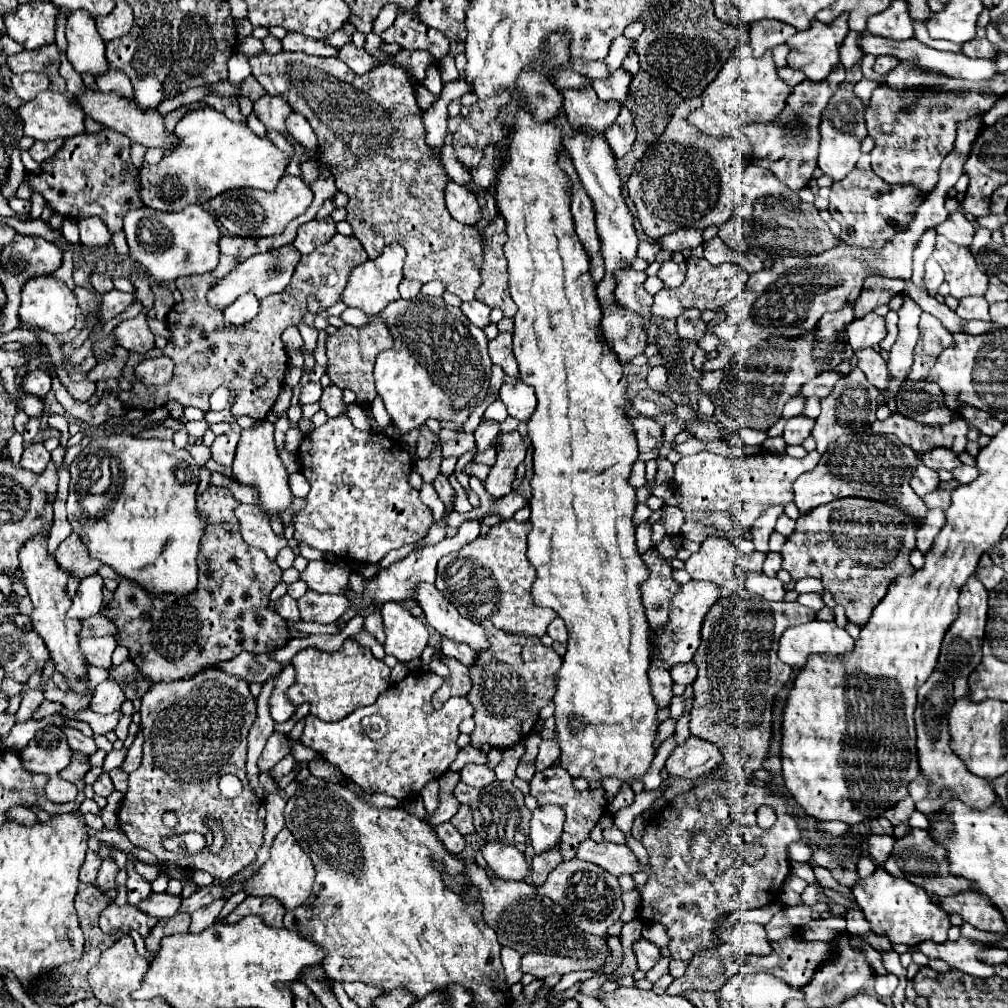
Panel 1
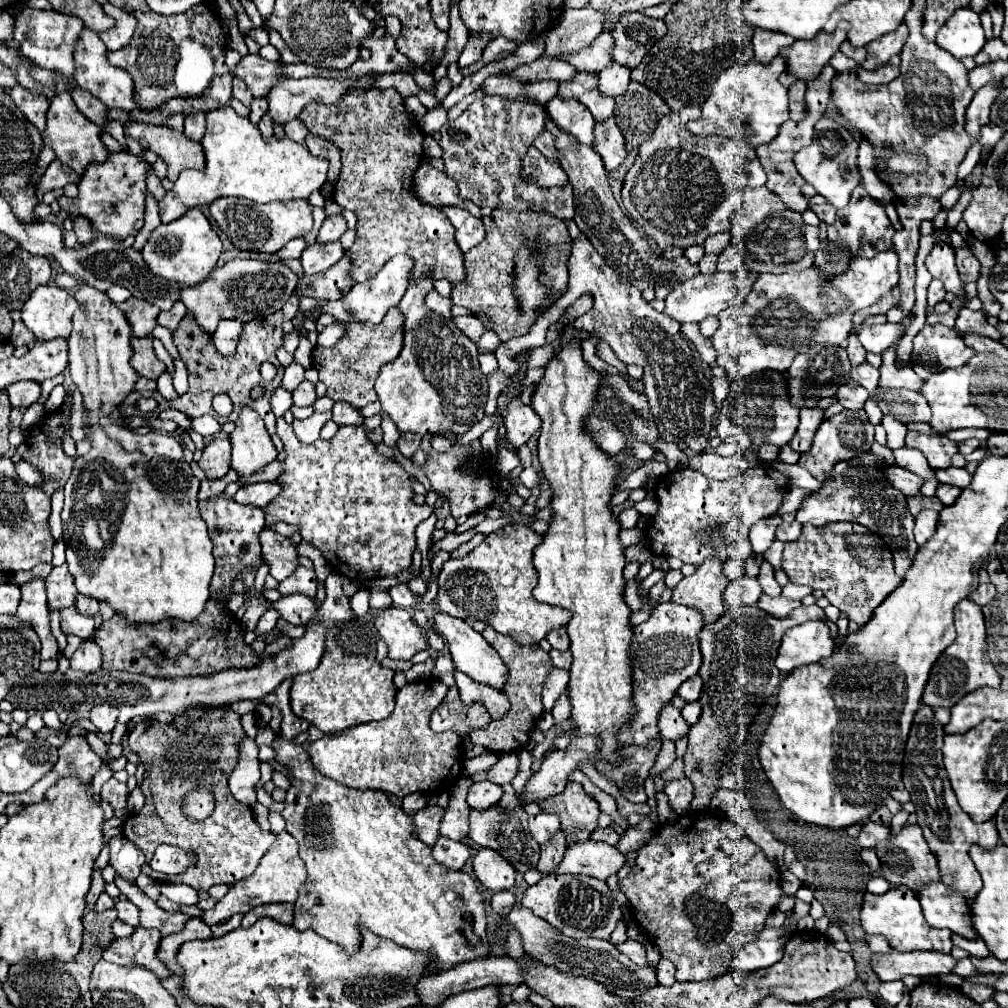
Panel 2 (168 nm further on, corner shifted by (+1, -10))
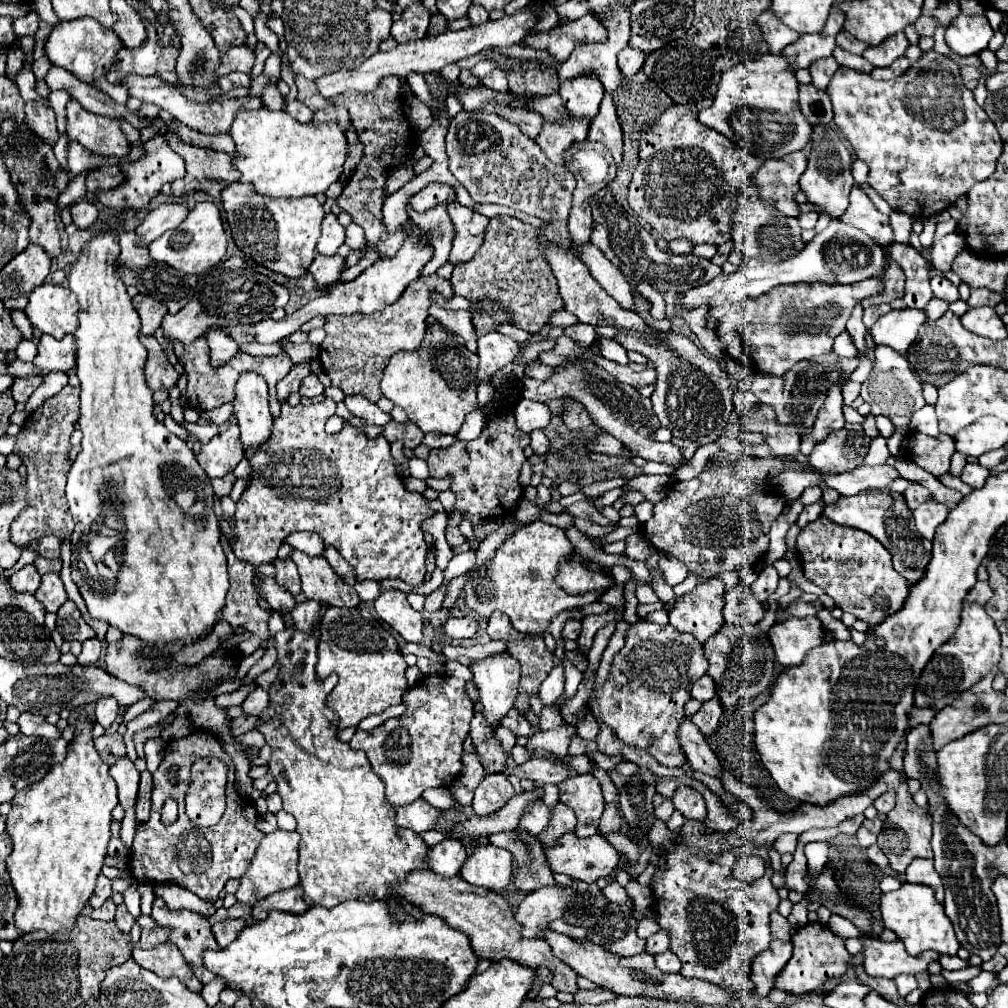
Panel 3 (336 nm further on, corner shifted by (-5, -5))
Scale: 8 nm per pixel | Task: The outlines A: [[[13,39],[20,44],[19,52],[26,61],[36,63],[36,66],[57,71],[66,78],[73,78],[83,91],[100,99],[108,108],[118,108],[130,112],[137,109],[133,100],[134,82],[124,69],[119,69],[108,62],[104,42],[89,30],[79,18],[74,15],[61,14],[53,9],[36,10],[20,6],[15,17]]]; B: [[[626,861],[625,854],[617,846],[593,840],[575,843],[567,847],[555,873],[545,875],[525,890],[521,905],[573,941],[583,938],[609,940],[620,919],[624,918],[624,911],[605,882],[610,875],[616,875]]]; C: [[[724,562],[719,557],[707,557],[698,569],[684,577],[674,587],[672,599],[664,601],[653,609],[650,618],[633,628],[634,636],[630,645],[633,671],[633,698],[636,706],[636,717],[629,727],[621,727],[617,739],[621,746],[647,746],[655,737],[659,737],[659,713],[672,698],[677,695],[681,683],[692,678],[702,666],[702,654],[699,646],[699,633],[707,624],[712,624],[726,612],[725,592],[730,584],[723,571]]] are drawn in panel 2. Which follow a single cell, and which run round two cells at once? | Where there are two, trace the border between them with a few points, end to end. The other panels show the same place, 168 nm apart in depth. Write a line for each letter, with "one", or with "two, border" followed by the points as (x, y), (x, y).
A: two, border (84, 26), (75, 39), (72, 50), (74, 63), (73, 77)
B: two, border (555, 872), (588, 874), (605, 881)
C: two, border (671, 600), (688, 606), (694, 606), (700, 612), (705, 625)

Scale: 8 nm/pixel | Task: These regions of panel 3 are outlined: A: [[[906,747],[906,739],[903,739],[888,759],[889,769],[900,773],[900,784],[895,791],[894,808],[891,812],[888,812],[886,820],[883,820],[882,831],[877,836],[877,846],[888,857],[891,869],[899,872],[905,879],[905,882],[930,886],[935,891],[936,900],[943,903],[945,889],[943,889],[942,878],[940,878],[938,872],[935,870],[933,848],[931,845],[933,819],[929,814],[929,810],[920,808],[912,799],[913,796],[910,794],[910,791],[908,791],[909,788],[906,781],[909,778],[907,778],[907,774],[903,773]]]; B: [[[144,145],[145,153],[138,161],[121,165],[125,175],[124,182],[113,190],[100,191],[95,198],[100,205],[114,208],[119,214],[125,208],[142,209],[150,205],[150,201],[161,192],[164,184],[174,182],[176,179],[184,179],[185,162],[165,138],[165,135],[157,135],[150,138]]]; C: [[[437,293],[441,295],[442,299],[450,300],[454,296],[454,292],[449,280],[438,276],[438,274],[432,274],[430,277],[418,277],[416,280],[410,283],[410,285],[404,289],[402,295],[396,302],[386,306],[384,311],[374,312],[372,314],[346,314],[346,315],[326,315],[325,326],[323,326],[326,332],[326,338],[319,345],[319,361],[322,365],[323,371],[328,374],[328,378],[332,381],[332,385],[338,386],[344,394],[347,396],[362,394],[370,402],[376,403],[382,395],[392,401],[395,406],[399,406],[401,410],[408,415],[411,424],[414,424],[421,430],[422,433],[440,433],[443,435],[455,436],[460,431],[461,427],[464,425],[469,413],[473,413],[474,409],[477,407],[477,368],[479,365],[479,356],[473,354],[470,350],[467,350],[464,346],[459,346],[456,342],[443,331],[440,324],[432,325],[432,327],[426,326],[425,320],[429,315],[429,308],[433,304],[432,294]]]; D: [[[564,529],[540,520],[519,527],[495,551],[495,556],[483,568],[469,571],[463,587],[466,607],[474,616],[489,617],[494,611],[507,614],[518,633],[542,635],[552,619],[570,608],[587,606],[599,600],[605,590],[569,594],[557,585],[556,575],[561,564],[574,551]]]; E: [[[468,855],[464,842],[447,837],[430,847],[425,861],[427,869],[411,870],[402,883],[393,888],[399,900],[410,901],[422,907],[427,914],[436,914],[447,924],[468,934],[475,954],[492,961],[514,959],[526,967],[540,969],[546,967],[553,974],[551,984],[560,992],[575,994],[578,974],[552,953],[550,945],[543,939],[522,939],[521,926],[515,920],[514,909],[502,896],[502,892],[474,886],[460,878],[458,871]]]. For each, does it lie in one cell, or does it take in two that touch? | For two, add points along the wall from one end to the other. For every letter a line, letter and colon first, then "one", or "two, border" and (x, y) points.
A: two, border (932, 859), (916, 857), (905, 868), (902, 875)
B: one
C: two, border (427, 328), (416, 349), (398, 351), (387, 361), (379, 381), (380, 391), (383, 394)
D: one
E: two, border (427, 869), (429, 868), (443, 876), (457, 875)

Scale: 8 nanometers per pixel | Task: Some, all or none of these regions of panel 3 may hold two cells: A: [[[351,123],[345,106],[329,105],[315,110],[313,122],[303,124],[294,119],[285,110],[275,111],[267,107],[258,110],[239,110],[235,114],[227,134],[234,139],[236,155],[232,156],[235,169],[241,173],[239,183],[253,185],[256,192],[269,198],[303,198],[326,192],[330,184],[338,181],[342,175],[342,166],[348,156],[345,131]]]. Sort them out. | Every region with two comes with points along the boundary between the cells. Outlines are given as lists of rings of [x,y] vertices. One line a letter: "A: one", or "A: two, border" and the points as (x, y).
A: two, border (312, 122), (319, 124), (324, 121), (335, 121), (345, 130)

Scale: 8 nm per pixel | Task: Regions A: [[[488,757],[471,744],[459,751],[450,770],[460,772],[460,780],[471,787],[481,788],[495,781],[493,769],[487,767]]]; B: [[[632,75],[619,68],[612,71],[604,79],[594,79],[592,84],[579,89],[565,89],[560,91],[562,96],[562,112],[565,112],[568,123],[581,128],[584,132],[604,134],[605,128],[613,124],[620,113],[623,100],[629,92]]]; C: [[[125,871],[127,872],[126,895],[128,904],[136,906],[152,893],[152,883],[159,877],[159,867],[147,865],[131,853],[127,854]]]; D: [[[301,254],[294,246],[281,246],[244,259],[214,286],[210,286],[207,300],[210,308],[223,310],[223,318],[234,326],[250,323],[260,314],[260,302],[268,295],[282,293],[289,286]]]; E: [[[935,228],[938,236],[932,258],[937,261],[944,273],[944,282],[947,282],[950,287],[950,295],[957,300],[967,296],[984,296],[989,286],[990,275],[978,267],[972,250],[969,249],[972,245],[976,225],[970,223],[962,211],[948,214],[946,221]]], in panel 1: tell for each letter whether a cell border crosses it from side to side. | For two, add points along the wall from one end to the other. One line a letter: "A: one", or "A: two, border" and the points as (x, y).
A: two, border (486, 766), (484, 764), (469, 763), (459, 771)
B: two, border (592, 84), (591, 88), (603, 100), (612, 99), (621, 104)
C: two, border (136, 860), (132, 863), (133, 867), (150, 884)
D: two, border (259, 302), (247, 292), (239, 295), (223, 310)
E: two, border (938, 236), (945, 236), (961, 247), (968, 248)

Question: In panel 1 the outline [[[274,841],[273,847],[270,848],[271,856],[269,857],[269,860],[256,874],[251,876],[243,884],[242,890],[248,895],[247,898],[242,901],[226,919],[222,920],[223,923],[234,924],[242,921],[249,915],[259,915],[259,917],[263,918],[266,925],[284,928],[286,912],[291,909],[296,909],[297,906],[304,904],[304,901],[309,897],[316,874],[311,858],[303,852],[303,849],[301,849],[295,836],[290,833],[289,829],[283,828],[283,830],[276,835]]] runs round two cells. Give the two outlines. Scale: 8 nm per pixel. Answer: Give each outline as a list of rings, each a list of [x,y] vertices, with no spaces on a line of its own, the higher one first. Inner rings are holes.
[[[283,828],[274,841],[273,847],[270,848],[269,860],[256,874],[244,882],[242,890],[252,897],[276,897],[287,911],[296,909],[297,906],[304,904],[310,895],[315,880],[315,868],[311,858],[303,852],[289,829]]]
[[[252,897],[247,898],[237,908],[222,920],[223,923],[234,924],[242,921],[249,915],[259,915],[266,925],[276,928],[284,928],[284,918],[287,910],[276,897]]]

